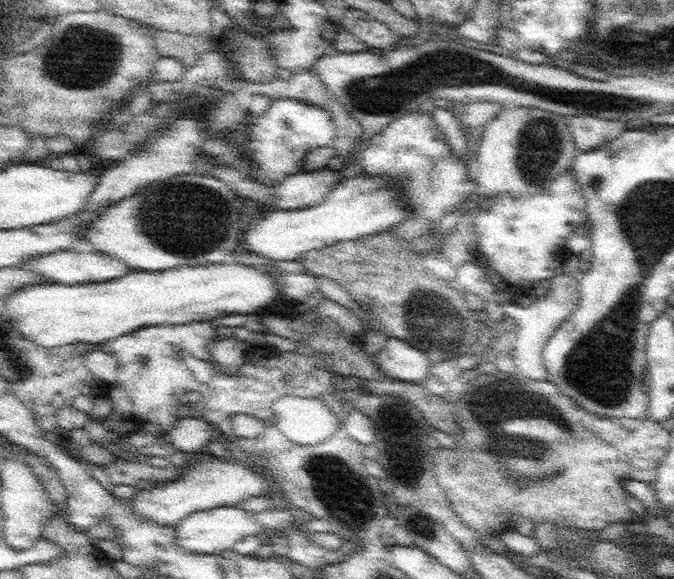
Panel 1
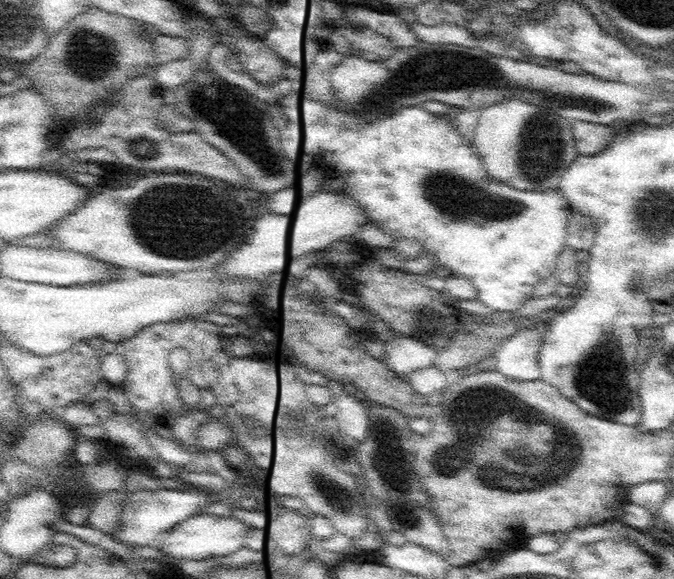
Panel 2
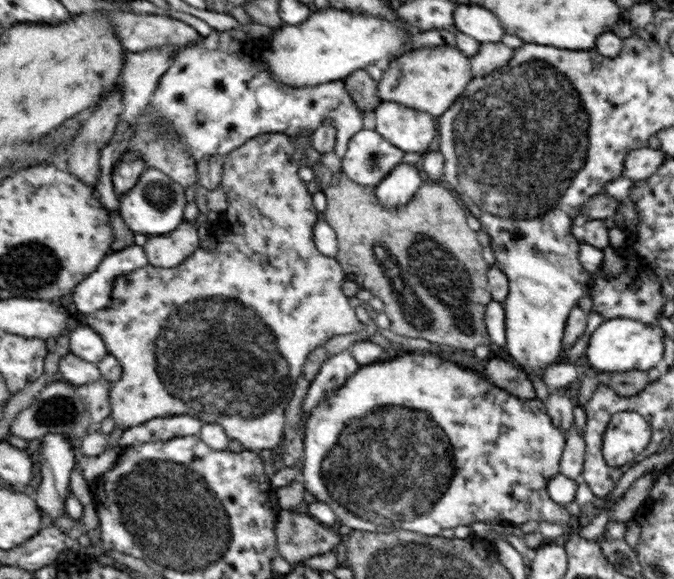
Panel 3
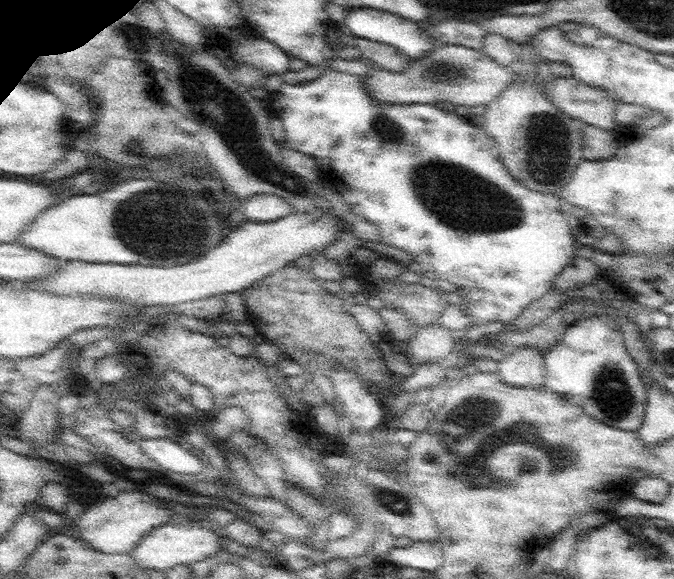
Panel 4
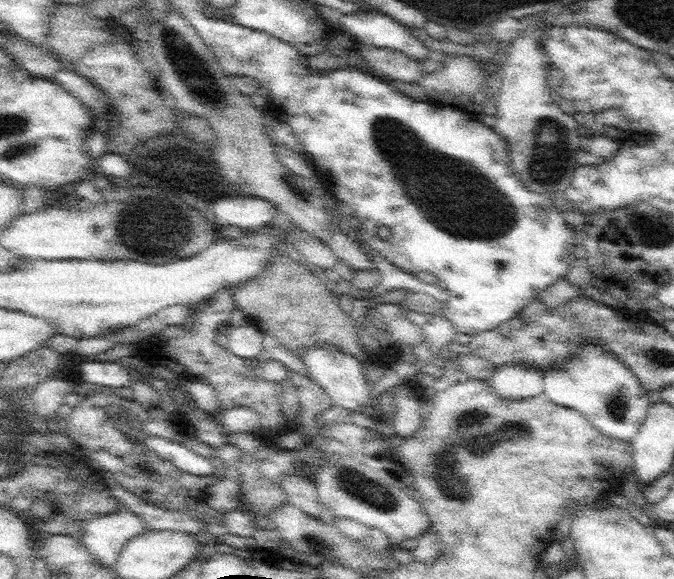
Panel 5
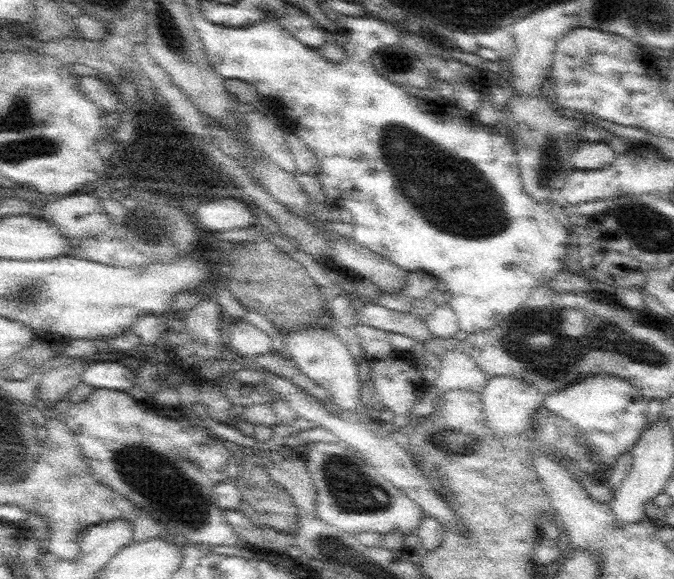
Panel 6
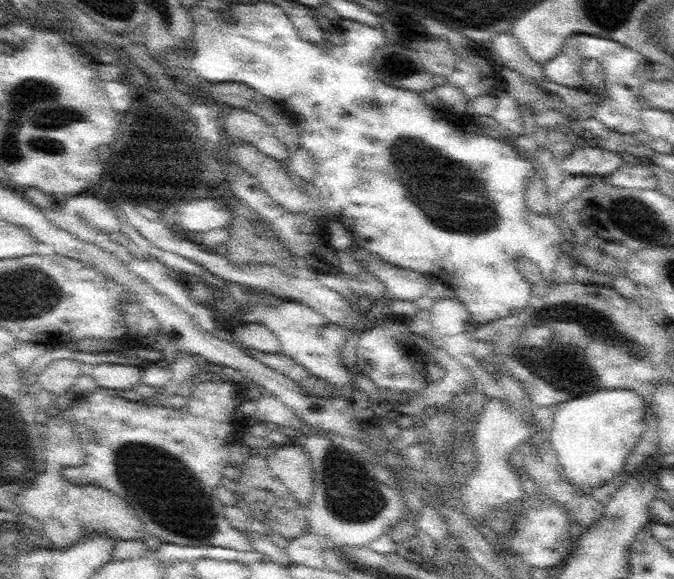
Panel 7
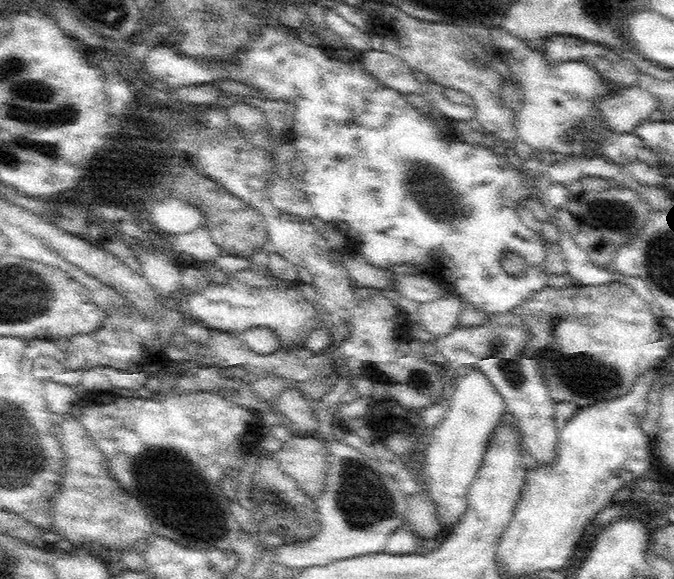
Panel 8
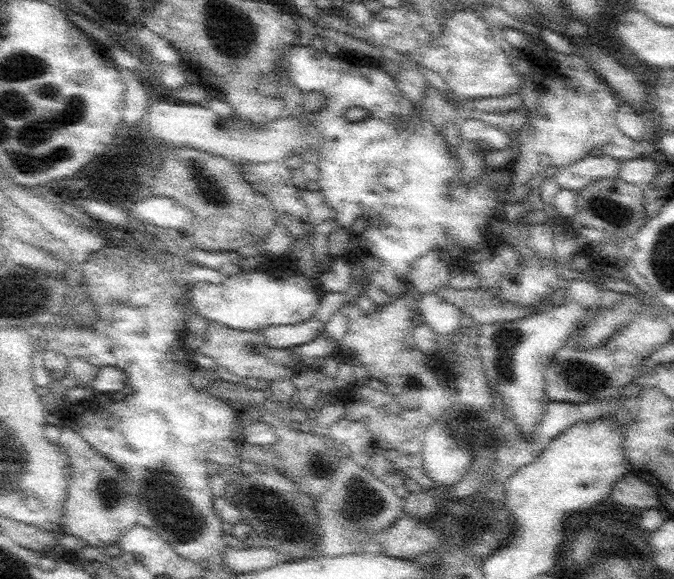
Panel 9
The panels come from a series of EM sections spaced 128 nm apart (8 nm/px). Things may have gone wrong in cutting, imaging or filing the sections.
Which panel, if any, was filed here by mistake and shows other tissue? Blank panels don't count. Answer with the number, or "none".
3

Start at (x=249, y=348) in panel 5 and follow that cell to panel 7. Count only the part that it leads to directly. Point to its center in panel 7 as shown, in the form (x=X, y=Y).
(x=258, y=337)

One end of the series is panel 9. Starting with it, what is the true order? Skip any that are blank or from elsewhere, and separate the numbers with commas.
9, 8, 7, 6, 5, 4, 2, 1

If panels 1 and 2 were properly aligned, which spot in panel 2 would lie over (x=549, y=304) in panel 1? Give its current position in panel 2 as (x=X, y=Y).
(x=544, y=304)

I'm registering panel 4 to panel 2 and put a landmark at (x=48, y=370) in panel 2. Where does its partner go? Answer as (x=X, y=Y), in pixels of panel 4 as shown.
(x=40, y=370)

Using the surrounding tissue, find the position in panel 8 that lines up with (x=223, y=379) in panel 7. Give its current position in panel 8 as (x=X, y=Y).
(x=233, y=378)

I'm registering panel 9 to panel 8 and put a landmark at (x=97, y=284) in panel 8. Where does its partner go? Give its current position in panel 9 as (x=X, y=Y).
(x=107, y=283)

